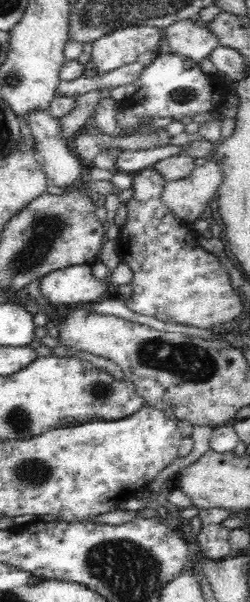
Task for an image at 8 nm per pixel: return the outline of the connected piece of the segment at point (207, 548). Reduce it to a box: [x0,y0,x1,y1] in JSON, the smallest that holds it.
[197,524,230,560]

